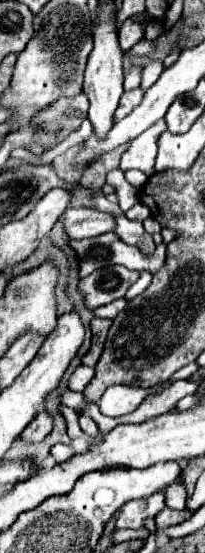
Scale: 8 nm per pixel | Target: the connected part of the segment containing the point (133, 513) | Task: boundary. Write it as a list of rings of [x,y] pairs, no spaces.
[[[162,491],[152,493],[146,499],[128,501],[120,509],[116,529],[140,529],[140,527],[144,527],[142,523],[144,523],[146,517],[156,517],[156,513],[164,507],[166,507],[166,503],[164,503],[164,493]]]

